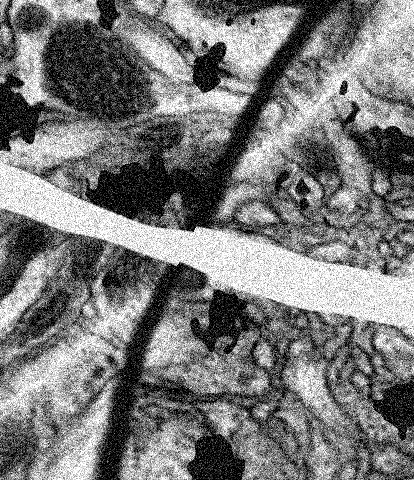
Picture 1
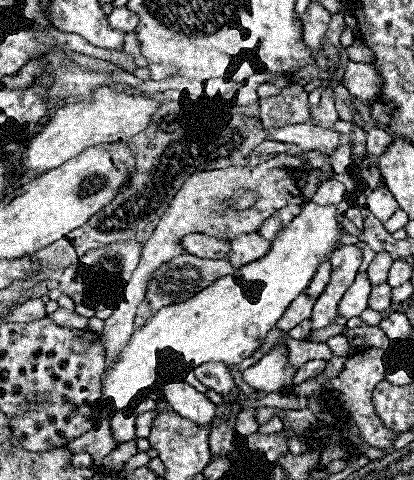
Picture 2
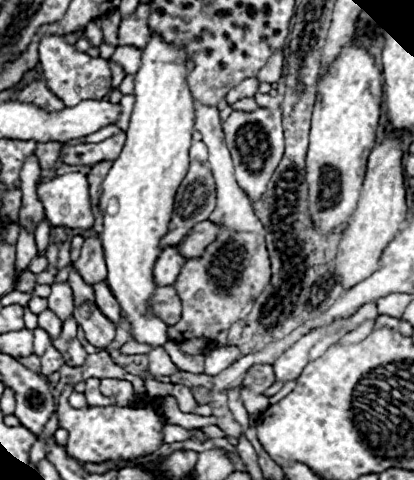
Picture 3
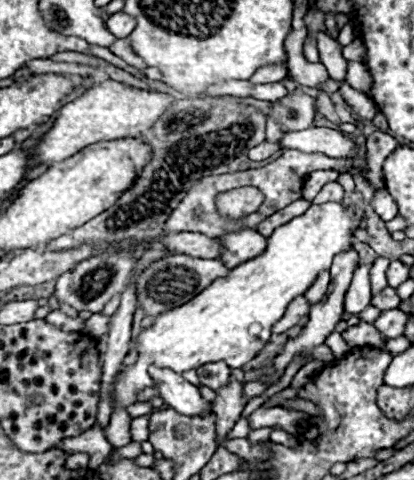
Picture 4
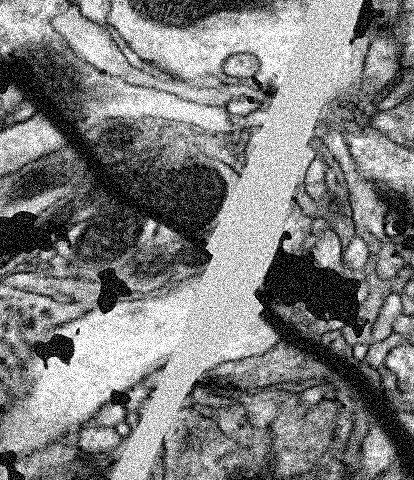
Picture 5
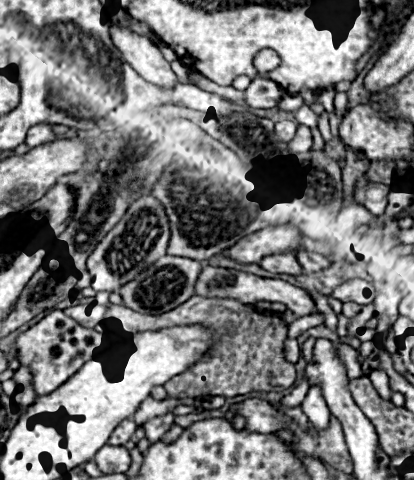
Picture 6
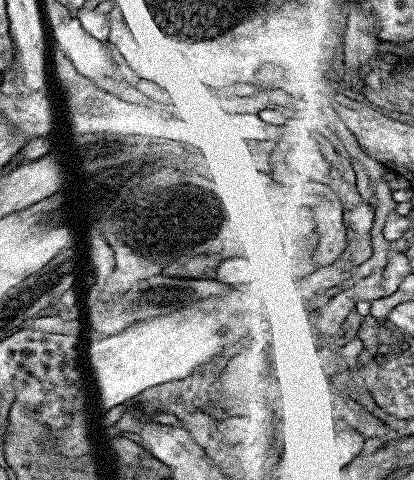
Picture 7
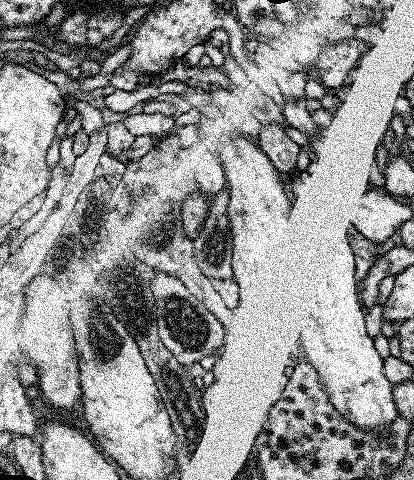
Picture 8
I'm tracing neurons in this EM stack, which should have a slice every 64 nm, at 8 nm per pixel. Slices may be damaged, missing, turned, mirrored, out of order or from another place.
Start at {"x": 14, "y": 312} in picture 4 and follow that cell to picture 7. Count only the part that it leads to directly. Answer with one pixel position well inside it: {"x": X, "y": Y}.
{"x": 55, "y": 325}

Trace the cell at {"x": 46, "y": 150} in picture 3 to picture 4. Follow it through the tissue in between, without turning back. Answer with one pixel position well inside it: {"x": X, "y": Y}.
{"x": 242, "y": 429}

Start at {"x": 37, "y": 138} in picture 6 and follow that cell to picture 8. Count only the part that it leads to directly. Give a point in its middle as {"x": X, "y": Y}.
{"x": 29, "y": 375}

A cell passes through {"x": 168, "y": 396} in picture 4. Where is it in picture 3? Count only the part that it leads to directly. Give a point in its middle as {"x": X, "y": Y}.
{"x": 17, "y": 121}

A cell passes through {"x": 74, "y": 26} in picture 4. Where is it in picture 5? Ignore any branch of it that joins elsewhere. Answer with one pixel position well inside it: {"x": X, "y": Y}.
{"x": 92, "y": 44}

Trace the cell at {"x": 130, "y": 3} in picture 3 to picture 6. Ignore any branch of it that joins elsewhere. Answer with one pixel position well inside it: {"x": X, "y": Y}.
{"x": 112, "y": 460}

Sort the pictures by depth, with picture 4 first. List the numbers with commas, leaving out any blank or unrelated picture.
4, 2, 3, 8, 7, 5, 1, 6

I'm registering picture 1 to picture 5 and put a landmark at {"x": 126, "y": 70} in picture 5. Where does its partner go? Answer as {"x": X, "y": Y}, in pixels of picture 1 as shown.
{"x": 182, "y": 68}

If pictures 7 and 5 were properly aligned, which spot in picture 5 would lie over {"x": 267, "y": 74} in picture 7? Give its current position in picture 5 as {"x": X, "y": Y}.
{"x": 236, "y": 66}

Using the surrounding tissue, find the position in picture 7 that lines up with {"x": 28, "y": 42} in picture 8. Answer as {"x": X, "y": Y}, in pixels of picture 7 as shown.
{"x": 346, "y": 29}

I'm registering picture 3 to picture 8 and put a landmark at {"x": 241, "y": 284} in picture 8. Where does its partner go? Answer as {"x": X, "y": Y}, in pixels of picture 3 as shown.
{"x": 183, "y": 159}

